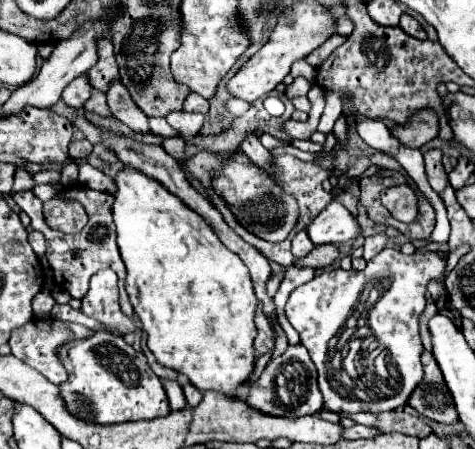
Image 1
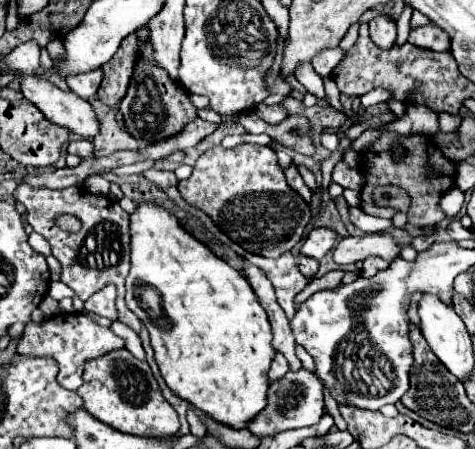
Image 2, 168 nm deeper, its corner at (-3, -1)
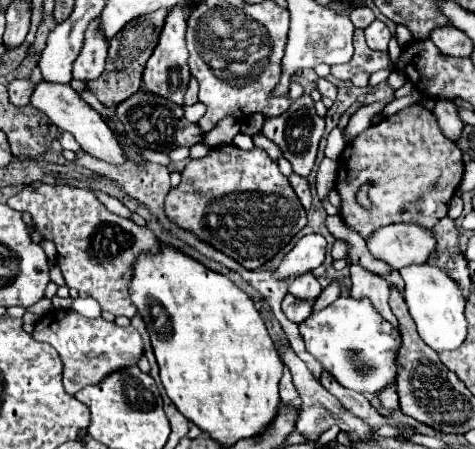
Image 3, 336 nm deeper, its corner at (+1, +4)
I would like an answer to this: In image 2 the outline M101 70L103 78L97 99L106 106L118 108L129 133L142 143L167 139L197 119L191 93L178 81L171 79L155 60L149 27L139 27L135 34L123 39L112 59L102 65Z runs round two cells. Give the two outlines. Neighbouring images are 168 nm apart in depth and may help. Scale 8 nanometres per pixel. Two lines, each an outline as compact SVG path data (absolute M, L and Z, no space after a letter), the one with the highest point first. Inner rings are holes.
M139 27L135 35L138 36L139 54L133 65L126 95L120 101L118 110L129 133L145 144L179 133L183 126L197 119L197 110L192 104L191 93L178 81L171 79L169 73L155 60L149 27Z
M130 34L121 41L112 59L102 65L103 78L97 99L104 105L118 108L120 101L126 95L137 54L139 54L138 36Z

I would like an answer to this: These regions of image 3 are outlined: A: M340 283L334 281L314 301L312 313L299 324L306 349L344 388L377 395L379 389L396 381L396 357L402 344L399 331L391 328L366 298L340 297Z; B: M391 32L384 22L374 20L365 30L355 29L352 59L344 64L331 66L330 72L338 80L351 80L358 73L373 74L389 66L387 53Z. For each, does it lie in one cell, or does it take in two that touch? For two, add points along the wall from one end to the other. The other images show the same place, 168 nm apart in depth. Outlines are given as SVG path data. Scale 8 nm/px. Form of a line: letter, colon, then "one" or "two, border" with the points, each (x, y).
A: two, border (339, 297), (322, 309), (312, 313)
B: two, border (364, 31), (365, 41), (370, 47), (386, 51)

